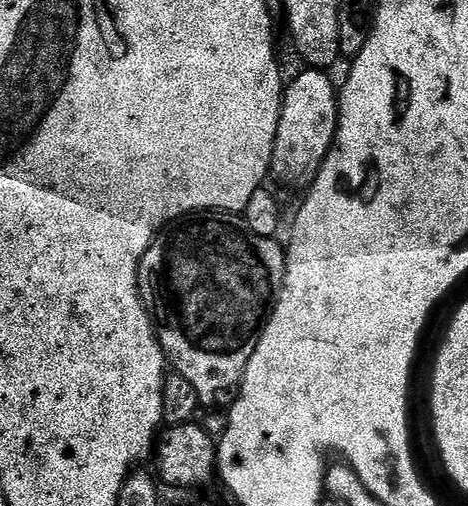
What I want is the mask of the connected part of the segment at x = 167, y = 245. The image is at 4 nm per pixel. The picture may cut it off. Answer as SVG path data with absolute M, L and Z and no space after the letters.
M208 210L196 213L194 216L184 216L172 222L162 234L156 236L149 252L145 252L145 256L139 262L139 295L143 297L143 305L155 321L155 334L159 338L163 353L167 356L170 369L180 374L185 380L189 380L193 388L197 388L197 396L204 407L213 405L218 394L223 394L226 390L234 391L238 387L243 380L245 368L261 340L263 325L267 323L267 319L275 308L275 301L279 298L279 289L282 288L287 275L287 251L282 245L279 247L277 243L275 238L257 236L257 232L249 228L246 217L238 213Z

